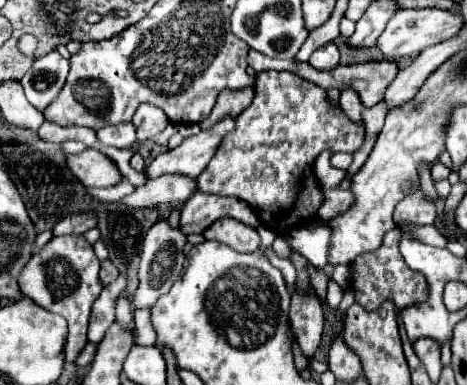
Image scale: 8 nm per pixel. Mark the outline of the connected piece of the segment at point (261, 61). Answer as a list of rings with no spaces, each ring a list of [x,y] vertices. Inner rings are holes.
[[[250,50],[250,54],[248,54],[248,64],[256,70],[256,72],[262,72],[262,70],[290,70],[292,74],[298,74],[300,78],[304,78],[304,80],[308,80],[308,82],[314,82],[314,84],[318,84],[318,86],[322,86],[322,88],[342,88],[342,86],[352,86],[356,92],[358,92],[358,96],[360,96],[360,100],[362,100],[362,104],[366,106],[366,108],[370,108],[370,106],[374,106],[376,102],[380,102],[382,98],[384,98],[384,92],[386,92],[386,86],[390,86],[390,82],[396,78],[396,74],[398,74],[398,64],[394,62],[394,60],[370,60],[370,62],[358,62],[358,64],[350,64],[350,66],[336,66],[334,70],[330,70],[330,72],[318,72],[318,70],[314,70],[308,62],[298,62],[296,58],[290,58],[290,60],[278,60],[278,58],[268,58],[268,56],[264,56],[264,54],[260,54],[260,52],[256,52],[256,50]]]

